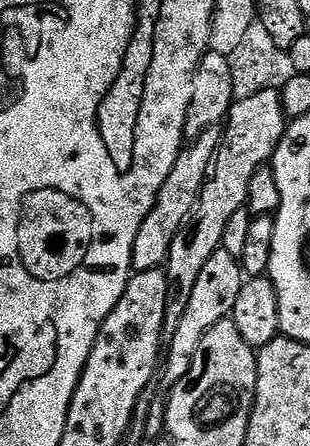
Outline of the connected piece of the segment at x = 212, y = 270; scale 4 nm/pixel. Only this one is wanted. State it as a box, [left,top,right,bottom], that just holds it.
[163,247,243,385]

